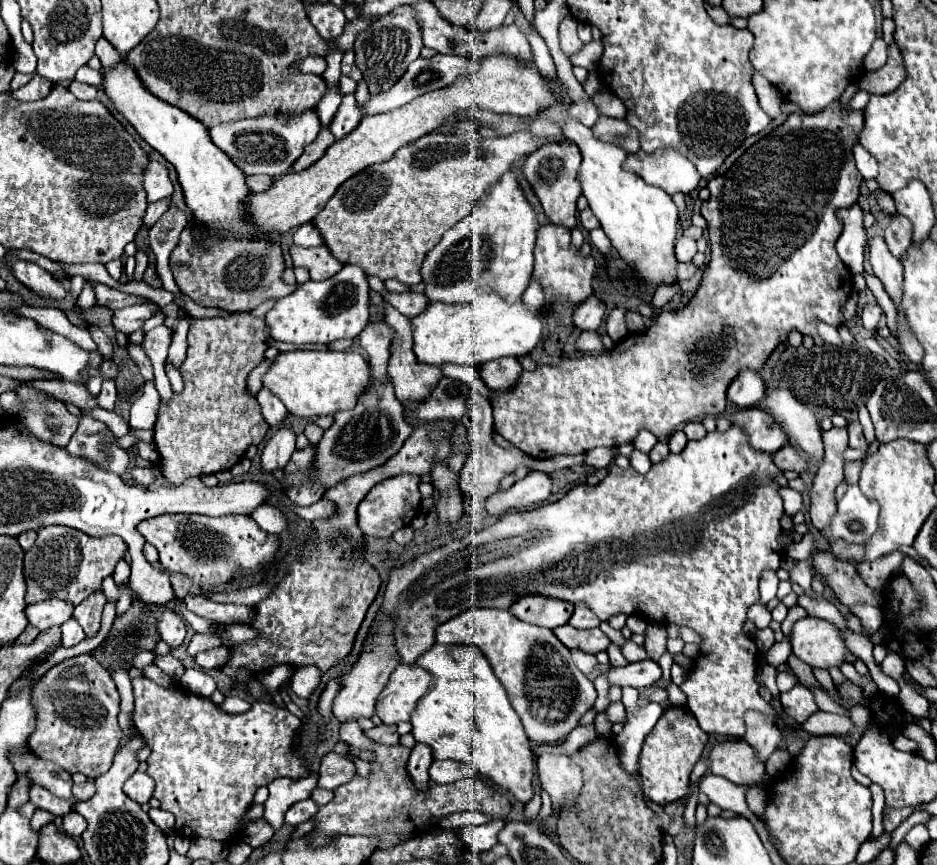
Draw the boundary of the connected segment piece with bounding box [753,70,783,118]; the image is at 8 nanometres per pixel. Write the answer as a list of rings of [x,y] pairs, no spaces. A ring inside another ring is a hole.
[[[757,70],[753,72],[753,86],[755,86],[761,108],[767,112],[767,116],[777,118],[781,114],[779,106],[783,102],[783,96],[779,96],[779,90],[769,80],[765,80]]]

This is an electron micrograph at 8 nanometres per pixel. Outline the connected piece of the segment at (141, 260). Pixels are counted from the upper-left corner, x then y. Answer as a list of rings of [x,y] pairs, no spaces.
[[[138,250],[135,254],[136,267],[134,271],[133,281],[139,281],[143,279],[144,273],[148,267],[148,256],[141,250]]]

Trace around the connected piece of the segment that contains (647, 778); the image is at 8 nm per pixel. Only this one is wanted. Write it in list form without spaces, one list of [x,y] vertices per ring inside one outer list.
[[[669,708],[663,712],[651,734],[645,738],[643,752],[639,756],[639,778],[643,794],[659,806],[681,800],[689,794],[689,774],[697,760],[701,758],[709,734],[703,732],[691,716],[689,708]]]

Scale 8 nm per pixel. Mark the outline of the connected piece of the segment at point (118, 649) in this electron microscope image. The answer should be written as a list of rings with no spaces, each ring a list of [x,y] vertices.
[[[139,600],[131,602],[131,606],[129,606],[129,610],[127,610],[125,614],[115,616],[115,622],[113,622],[111,632],[107,634],[107,638],[105,638],[95,650],[91,650],[89,654],[91,654],[101,666],[105,666],[109,672],[119,670],[119,668],[123,668],[123,670],[129,672],[129,670],[133,668],[133,666],[131,666],[131,660],[133,660],[139,652],[145,652],[145,650],[147,650],[147,652],[153,652],[155,646],[157,646],[157,642],[161,640],[161,634],[159,634],[159,630],[157,630],[159,620],[157,620],[157,616],[155,616],[155,614],[157,614],[155,608],[175,612],[177,602],[175,602],[175,600],[171,600],[171,602],[167,602],[167,604],[145,604],[145,602],[139,602]]]

